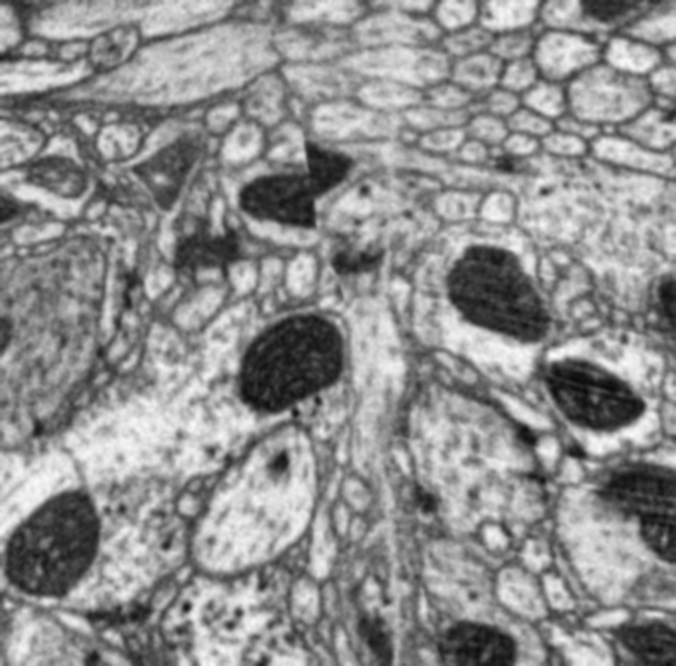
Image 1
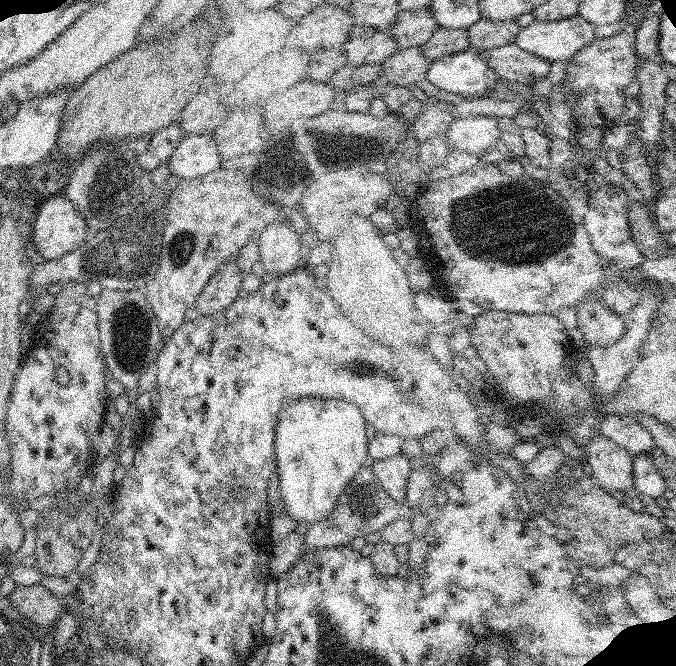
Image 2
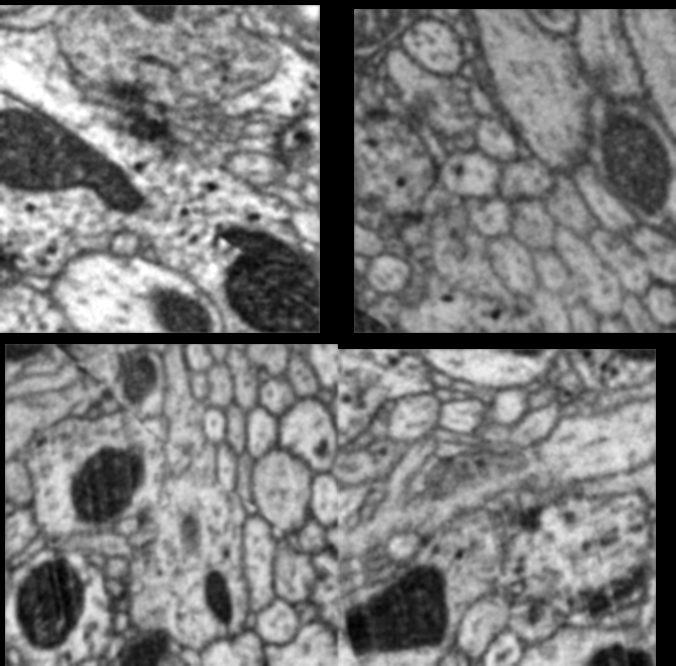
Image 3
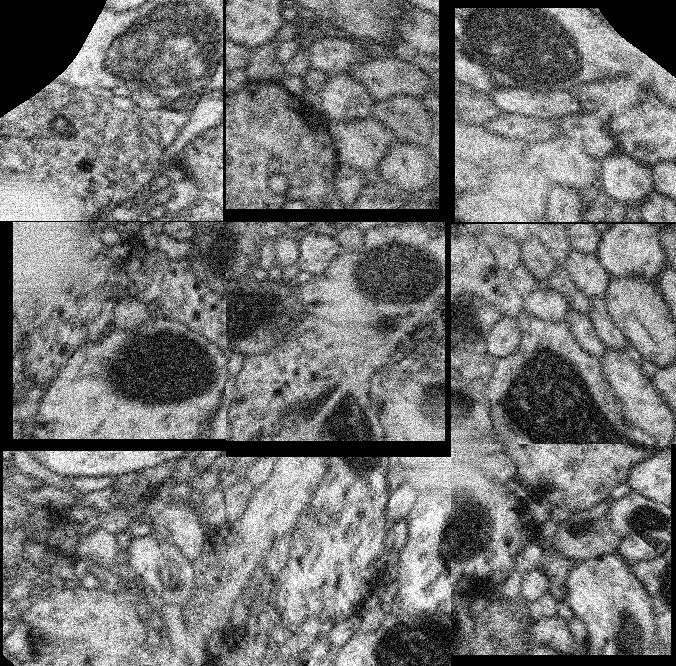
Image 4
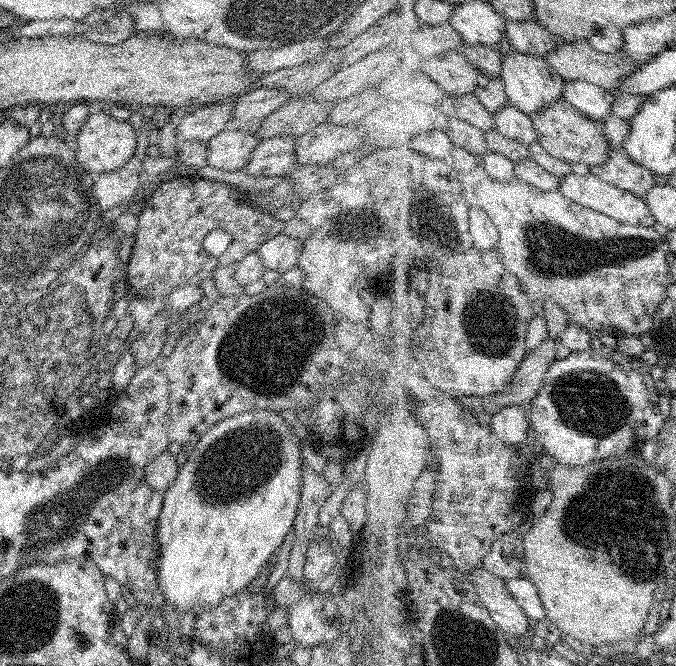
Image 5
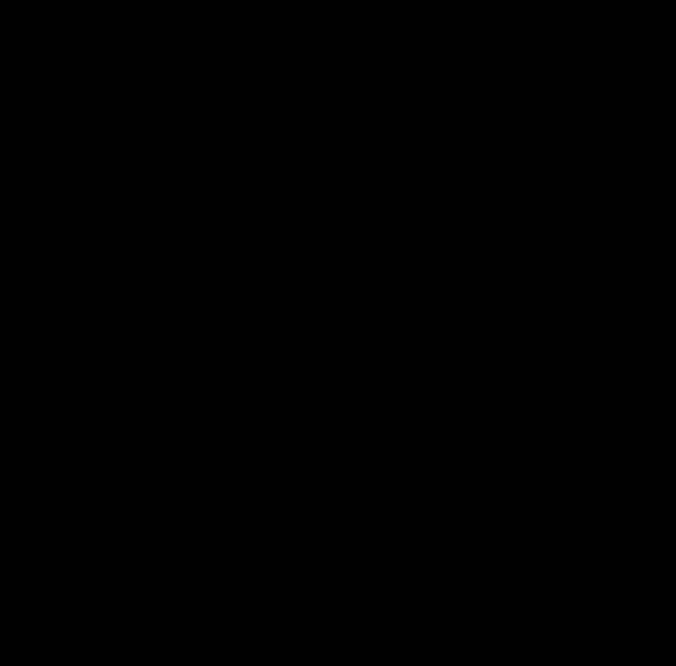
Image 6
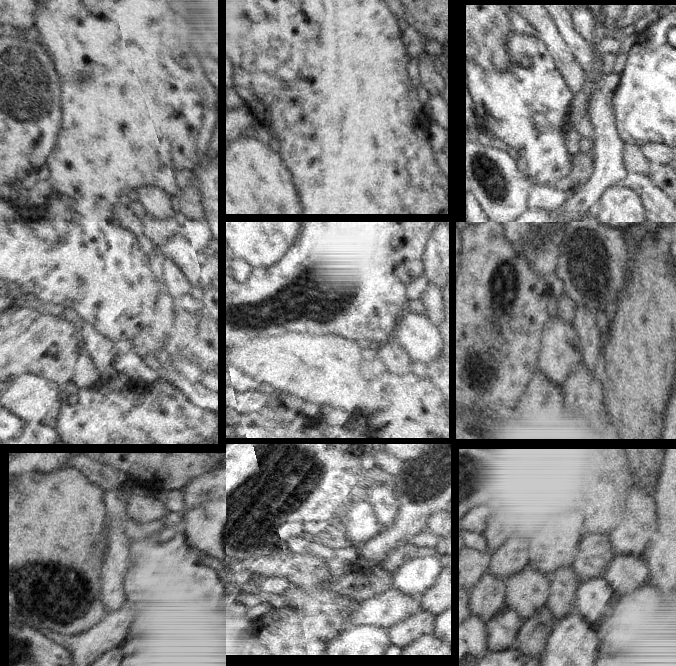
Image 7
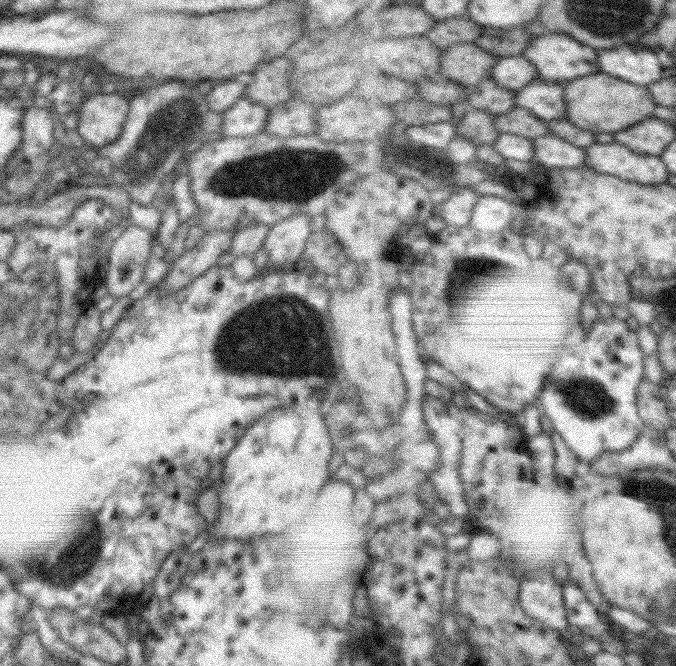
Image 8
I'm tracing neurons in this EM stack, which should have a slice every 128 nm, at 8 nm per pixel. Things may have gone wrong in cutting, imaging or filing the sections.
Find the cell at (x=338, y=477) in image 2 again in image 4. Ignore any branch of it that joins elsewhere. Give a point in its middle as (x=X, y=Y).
(x=160, y=386)

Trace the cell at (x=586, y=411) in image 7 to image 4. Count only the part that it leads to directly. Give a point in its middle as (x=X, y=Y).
(x=383, y=77)

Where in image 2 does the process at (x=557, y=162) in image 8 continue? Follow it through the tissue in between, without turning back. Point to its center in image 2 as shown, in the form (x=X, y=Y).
(x=512, y=61)

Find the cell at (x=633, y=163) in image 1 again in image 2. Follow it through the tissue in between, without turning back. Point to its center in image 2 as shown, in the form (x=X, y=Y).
(x=559, y=40)

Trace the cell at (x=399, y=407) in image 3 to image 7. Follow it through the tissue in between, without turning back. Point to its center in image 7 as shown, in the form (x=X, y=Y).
(x=154, y=202)

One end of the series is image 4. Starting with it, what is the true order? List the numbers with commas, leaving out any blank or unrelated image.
4, 5, 3, 1, 8, 7, 2

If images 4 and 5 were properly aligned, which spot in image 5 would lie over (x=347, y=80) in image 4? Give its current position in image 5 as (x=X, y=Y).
(x=213, y=139)

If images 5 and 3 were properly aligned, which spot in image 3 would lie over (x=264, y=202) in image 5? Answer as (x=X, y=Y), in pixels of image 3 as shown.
(x=427, y=229)

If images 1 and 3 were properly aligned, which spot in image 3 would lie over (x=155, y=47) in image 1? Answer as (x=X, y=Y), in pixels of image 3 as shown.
(x=565, y=55)

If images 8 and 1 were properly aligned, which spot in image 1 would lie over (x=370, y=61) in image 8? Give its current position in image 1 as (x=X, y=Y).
(x=389, y=63)

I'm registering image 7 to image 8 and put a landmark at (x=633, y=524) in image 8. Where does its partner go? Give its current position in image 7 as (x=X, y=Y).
(x=70, y=530)

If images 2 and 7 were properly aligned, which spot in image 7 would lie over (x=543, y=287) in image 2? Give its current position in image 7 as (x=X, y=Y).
(x=212, y=508)

